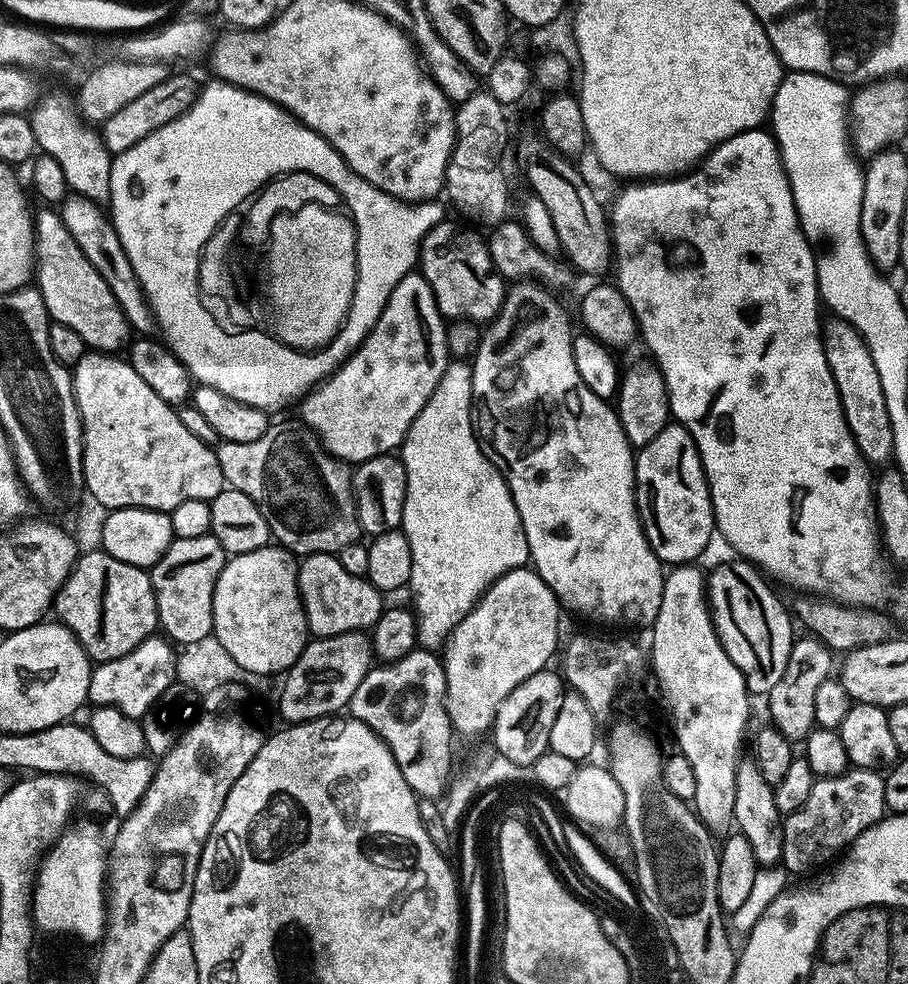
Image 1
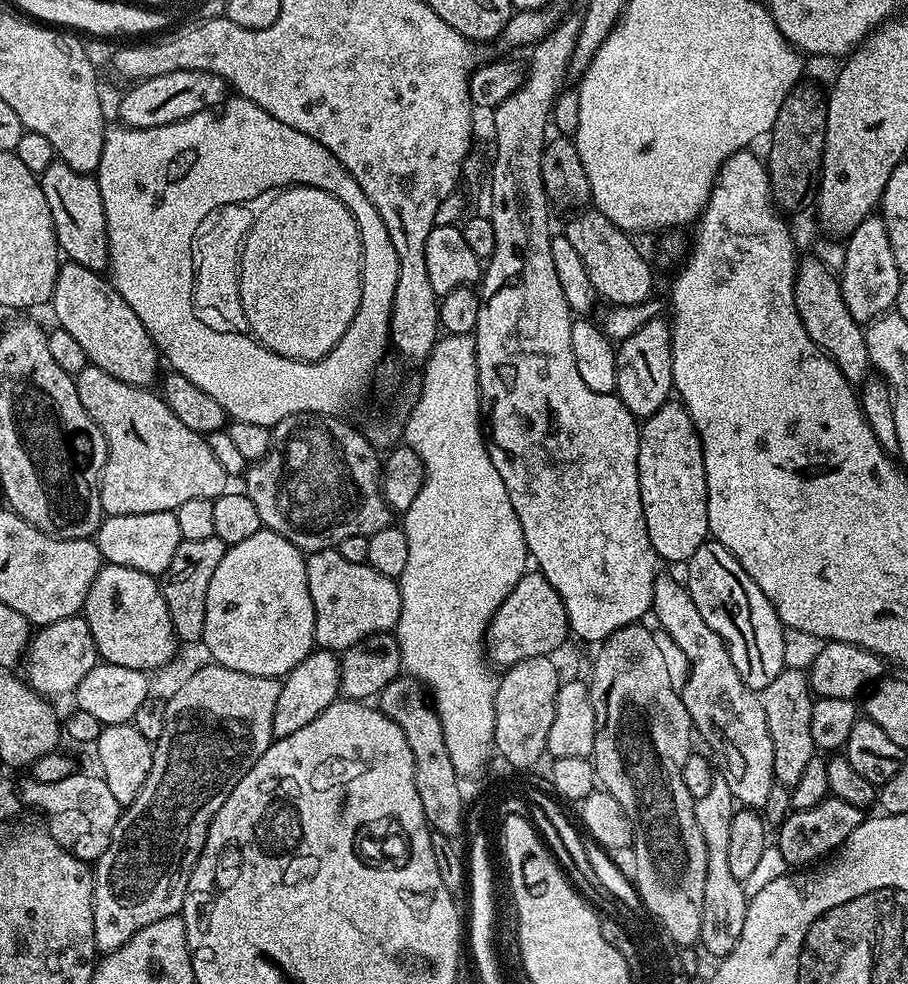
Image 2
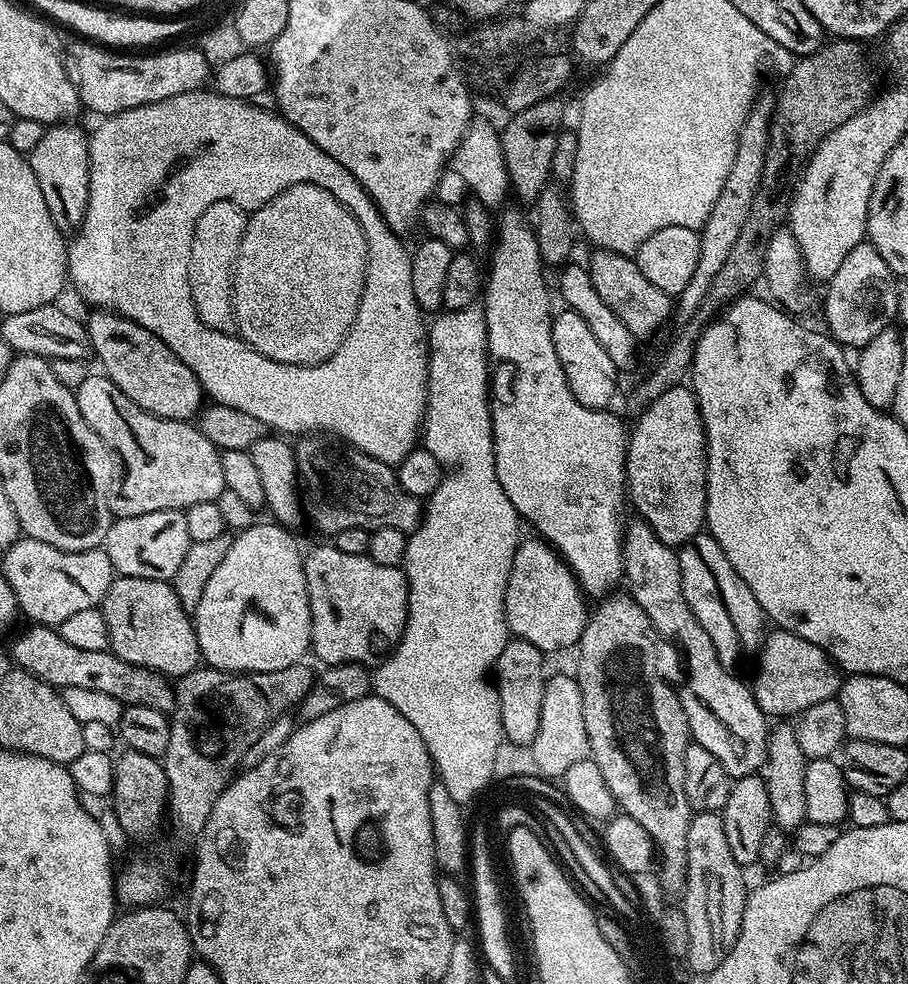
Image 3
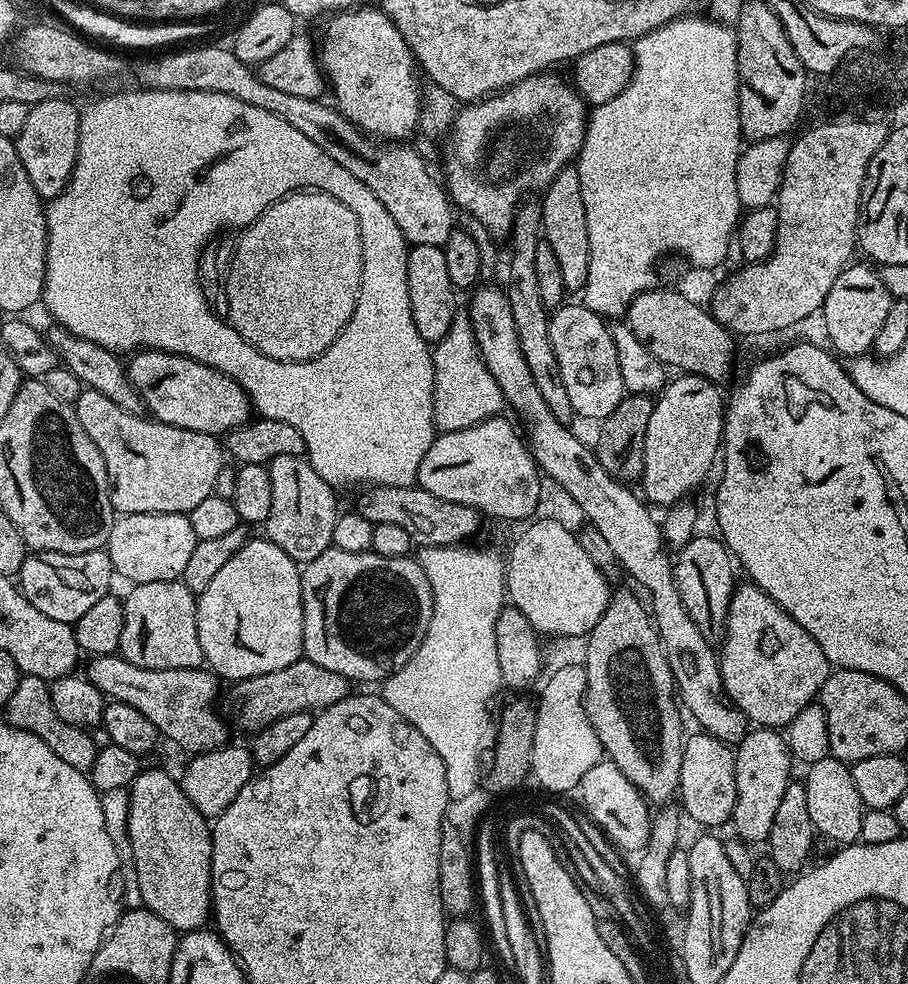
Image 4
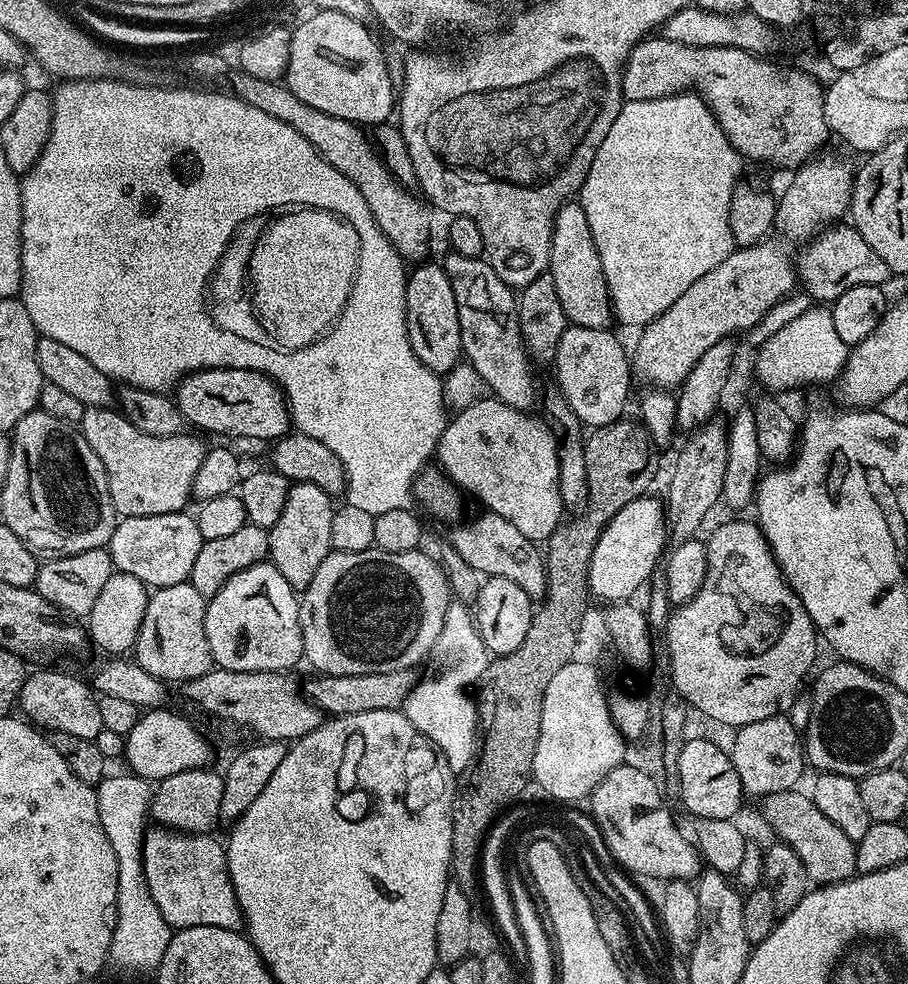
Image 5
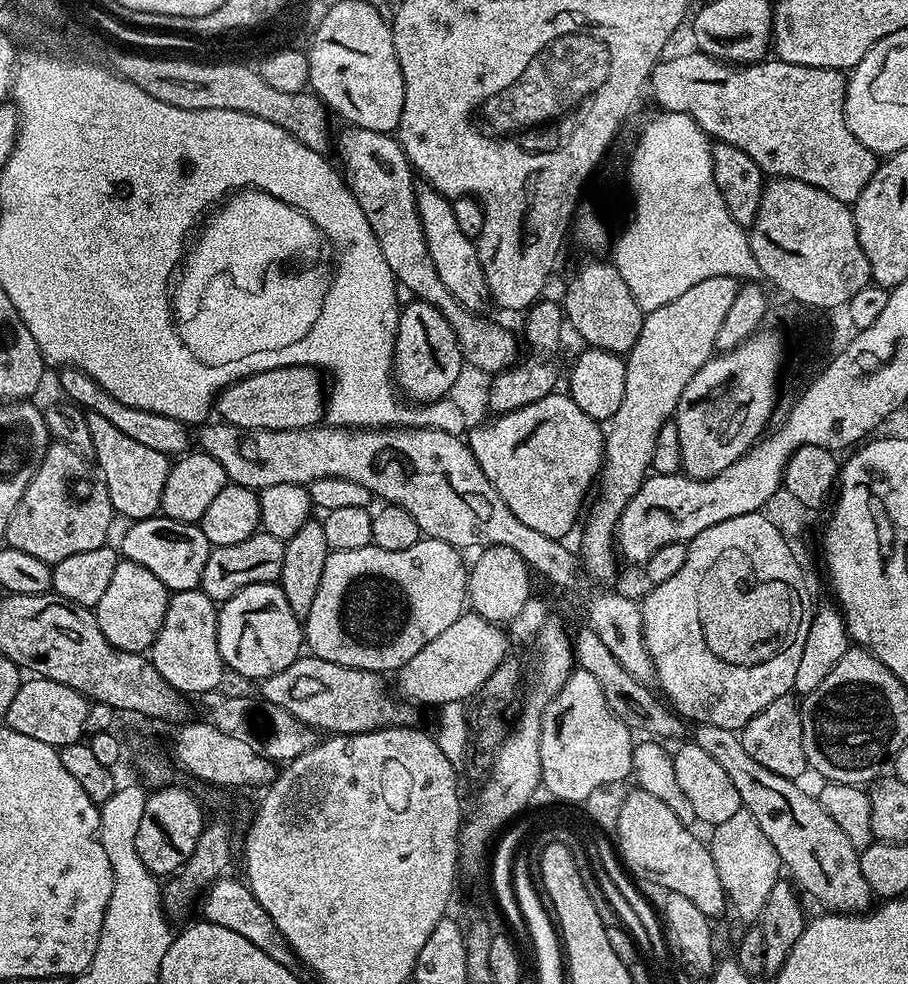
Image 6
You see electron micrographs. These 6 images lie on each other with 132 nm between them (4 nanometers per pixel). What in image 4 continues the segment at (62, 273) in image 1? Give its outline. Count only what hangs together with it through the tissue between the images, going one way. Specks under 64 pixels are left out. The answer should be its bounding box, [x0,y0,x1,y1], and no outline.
[126,349,253,438]

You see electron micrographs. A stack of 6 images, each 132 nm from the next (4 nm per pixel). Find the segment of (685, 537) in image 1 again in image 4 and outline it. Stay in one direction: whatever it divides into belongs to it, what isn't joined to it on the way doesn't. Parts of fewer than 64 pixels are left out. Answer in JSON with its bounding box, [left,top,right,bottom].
[639,374,725,506]

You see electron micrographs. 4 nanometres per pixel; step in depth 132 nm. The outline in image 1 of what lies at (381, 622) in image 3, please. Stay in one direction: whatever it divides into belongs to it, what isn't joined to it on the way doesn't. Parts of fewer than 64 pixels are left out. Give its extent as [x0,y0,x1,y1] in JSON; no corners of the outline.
[296,552,386,637]

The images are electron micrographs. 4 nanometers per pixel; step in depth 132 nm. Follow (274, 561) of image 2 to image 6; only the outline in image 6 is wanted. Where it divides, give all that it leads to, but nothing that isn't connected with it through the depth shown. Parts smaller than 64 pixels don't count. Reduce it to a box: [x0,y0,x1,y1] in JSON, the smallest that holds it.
[218,583,306,682]

